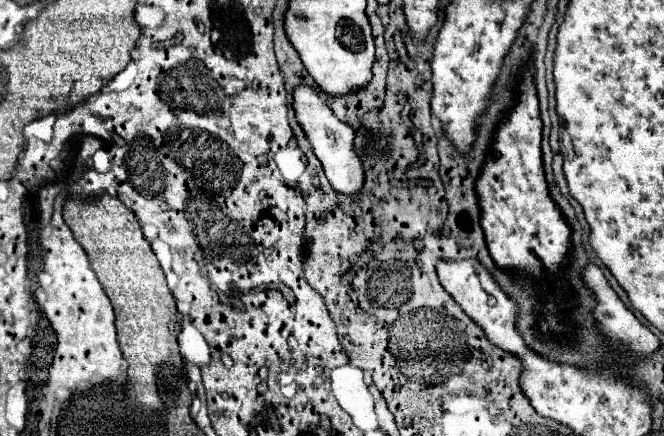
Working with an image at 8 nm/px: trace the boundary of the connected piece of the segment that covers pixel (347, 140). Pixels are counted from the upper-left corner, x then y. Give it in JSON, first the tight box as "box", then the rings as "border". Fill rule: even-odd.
{"box":[292,84,364,194],"border":[[[298,84],[292,92],[292,98],[294,98],[292,108],[296,112],[296,120],[302,126],[308,142],[312,144],[312,152],[322,162],[326,178],[330,180],[332,188],[342,194],[356,194],[364,184],[364,170],[362,170],[360,158],[352,152],[354,130],[348,124],[336,120],[336,116],[332,114],[332,108],[324,100],[324,96],[320,92],[316,92],[312,86]]]}

